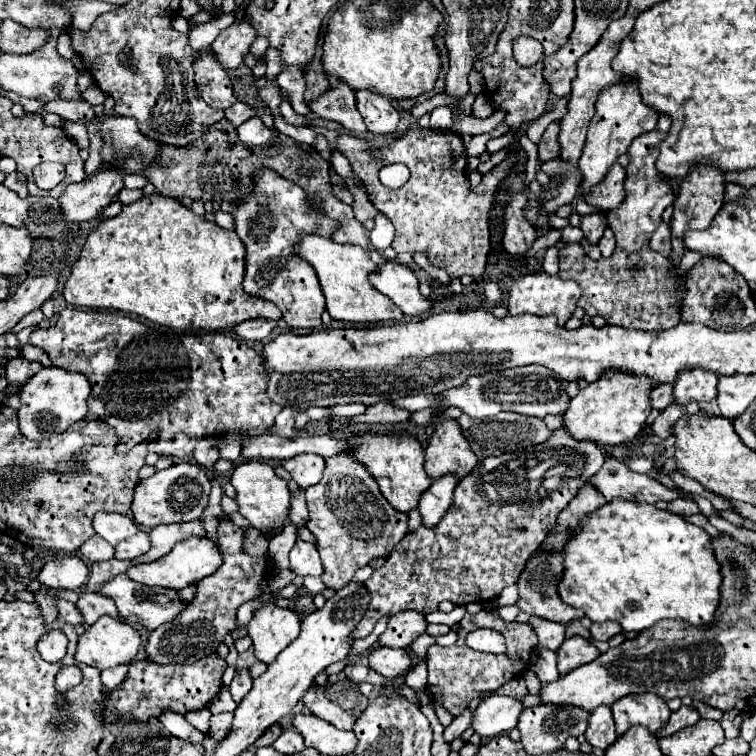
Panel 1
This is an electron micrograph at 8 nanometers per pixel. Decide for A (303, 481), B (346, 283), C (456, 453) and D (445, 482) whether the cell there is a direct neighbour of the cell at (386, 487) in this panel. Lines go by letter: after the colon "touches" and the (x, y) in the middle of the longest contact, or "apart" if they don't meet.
A: apart
B: apart
C: touches (424, 463)
D: touches (422, 493)

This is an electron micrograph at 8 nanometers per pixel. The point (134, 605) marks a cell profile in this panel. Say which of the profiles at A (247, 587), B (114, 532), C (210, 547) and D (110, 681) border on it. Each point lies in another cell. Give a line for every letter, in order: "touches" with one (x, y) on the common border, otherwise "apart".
A: touches (173, 620)
B: apart
C: touches (150, 585)
D: apart

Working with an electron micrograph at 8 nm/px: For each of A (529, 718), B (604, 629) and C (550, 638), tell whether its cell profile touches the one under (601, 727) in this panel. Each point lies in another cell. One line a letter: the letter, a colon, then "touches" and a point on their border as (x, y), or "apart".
A: touches (586, 723)
B: apart
C: apart

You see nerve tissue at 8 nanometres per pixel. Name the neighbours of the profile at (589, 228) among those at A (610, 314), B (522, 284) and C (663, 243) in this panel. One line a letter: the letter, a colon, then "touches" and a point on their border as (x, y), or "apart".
A: touches (606, 219)
B: apart
C: apart

